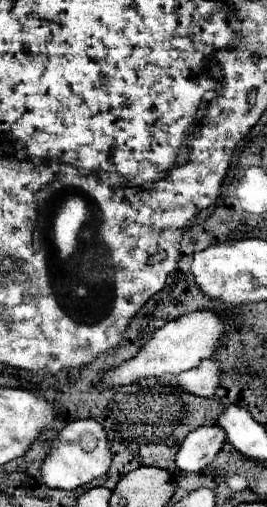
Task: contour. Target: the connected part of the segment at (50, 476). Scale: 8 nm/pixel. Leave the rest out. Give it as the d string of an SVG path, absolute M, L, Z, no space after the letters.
M80 419L68 423L52 441L48 455L40 465L40 477L48 487L76 489L96 477L106 475L110 463L112 463L112 455L106 441L106 433L100 427L100 423L94 419Z

